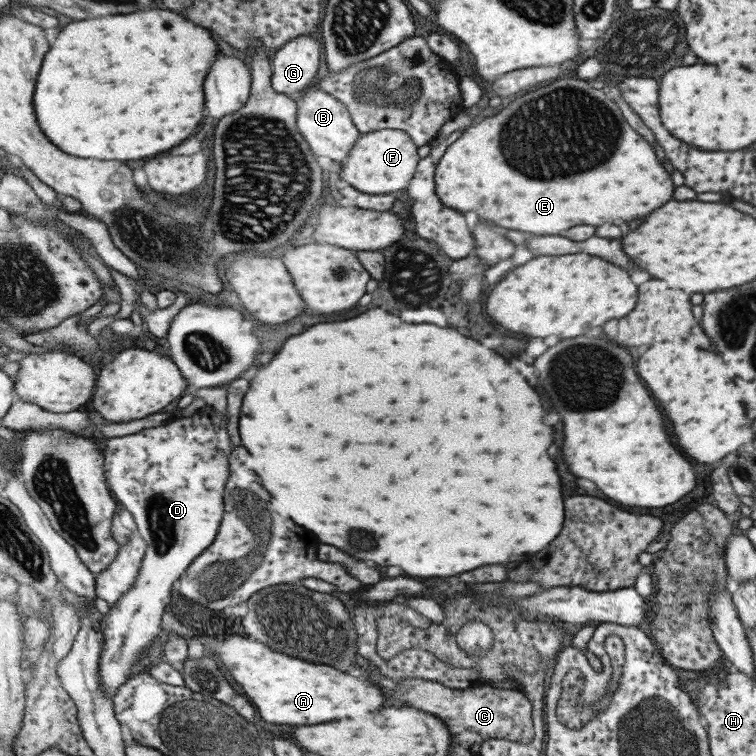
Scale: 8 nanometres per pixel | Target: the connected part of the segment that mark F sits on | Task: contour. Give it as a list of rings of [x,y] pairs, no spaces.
[[[387,128],[362,133],[353,150],[342,163],[340,178],[365,194],[393,194],[406,190],[415,178],[421,162],[419,147],[413,137],[404,130]]]

